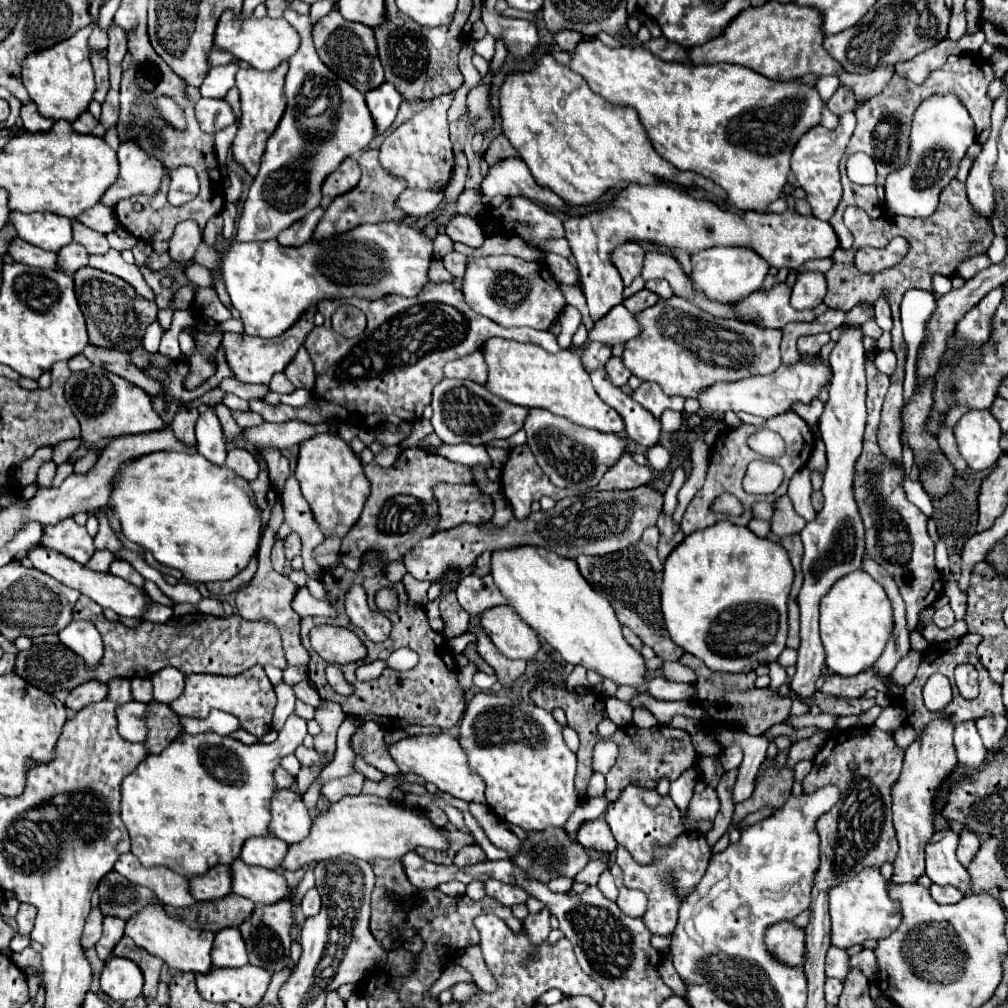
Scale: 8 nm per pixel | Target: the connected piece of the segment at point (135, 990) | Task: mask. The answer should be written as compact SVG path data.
M110 957L100 975L102 991L114 1001L128 1001L142 995L142 971L140 967L124 957Z

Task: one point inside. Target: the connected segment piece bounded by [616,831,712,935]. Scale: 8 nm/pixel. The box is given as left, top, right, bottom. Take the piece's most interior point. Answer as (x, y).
(673, 875)

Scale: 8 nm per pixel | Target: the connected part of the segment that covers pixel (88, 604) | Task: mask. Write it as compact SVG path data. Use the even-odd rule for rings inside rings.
M80 595L74 607L74 617L96 625L104 641L104 659L96 677L102 683L114 677L150 677L164 667L176 667L184 675L190 673L216 673L216 675L240 675L254 665L286 667L280 631L268 621L246 621L238 613L230 617L214 617L204 613L190 613L184 617L172 617L166 623L148 623L130 629L122 623L106 621L102 609L92 599ZM136 659L136 669L134 669Z

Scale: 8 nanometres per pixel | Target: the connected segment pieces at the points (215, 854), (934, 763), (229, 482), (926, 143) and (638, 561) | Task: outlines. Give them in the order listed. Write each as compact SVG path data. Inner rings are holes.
M294 713L288 717L286 725L282 727L278 739L270 745L246 745L230 735L218 735L214 731L206 731L206 733L198 733L198 735L188 735L188 733L180 733L180 739L174 739L160 755L148 755L124 781L122 781L122 821L130 833L130 839L132 839L132 853L142 861L142 865L146 867L152 867L152 865L166 865L170 867L172 871L184 875L184 877L190 877L190 875L202 875L206 873L210 867L214 867L216 863L232 863L236 857L240 857L240 849L242 849L242 843L248 839L248 837L254 837L254 835L266 835L268 833L268 821L270 821L270 797L276 789L276 783L272 779L272 771L280 765L282 757L290 755L296 751L296 747L302 745L304 737L308 734L307 721L296 717Z
M948 719L932 721L920 739L916 739L904 755L904 765L898 781L892 785L892 813L894 827L900 843L898 857L894 861L894 883L914 883L924 873L924 847L936 833L934 827L934 801L940 785L952 775L956 767L956 753L952 743L954 725Z
M158 451L132 459L128 467L120 467L116 483L112 483L110 505L122 523L122 533L126 539L148 549L160 563L182 571L190 583L232 579L248 565L262 535L260 509L256 507L248 481L234 475L226 467L212 465L200 453L188 455Z
M934 95L926 99L912 119L910 133L910 159L908 163L890 173L886 179L886 211L888 215L928 217L938 205L940 191L952 181L960 159L974 143L974 121L966 107L954 95Z
M642 541L636 547L606 555L606 557L588 557L580 555L576 557L576 563L580 567L580 573L584 579L600 593L604 595L610 605L614 607L618 621L626 627L630 627L648 647L652 647L660 659L678 661L678 657L684 653L672 639L668 639L668 631L664 631L664 617L660 611L660 587L664 581L664 565L658 559L656 549L644 545Z

